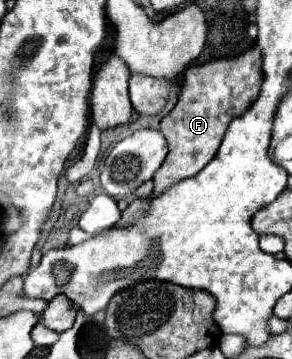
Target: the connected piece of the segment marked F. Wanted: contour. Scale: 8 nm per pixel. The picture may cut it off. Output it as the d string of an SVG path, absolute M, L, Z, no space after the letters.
M254 46L236 58L220 58L202 66L192 66L184 74L184 86L174 110L162 118L160 132L168 142L168 156L154 176L154 196L166 188L200 172L218 152L222 136L232 118L244 114L260 92L260 50Z

